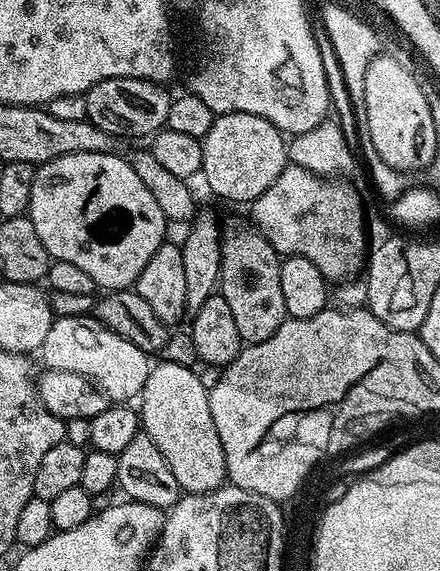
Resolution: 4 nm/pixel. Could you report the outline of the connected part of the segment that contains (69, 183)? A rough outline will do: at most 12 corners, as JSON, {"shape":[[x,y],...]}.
{"shape":[[66,154],[32,173],[49,257],[131,289],[170,228],[131,163]]}

